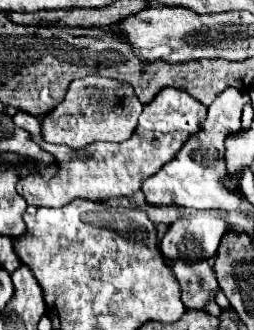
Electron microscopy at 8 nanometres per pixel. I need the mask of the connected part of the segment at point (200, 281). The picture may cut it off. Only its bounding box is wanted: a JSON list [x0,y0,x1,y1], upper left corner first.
[163,257,219,309]

